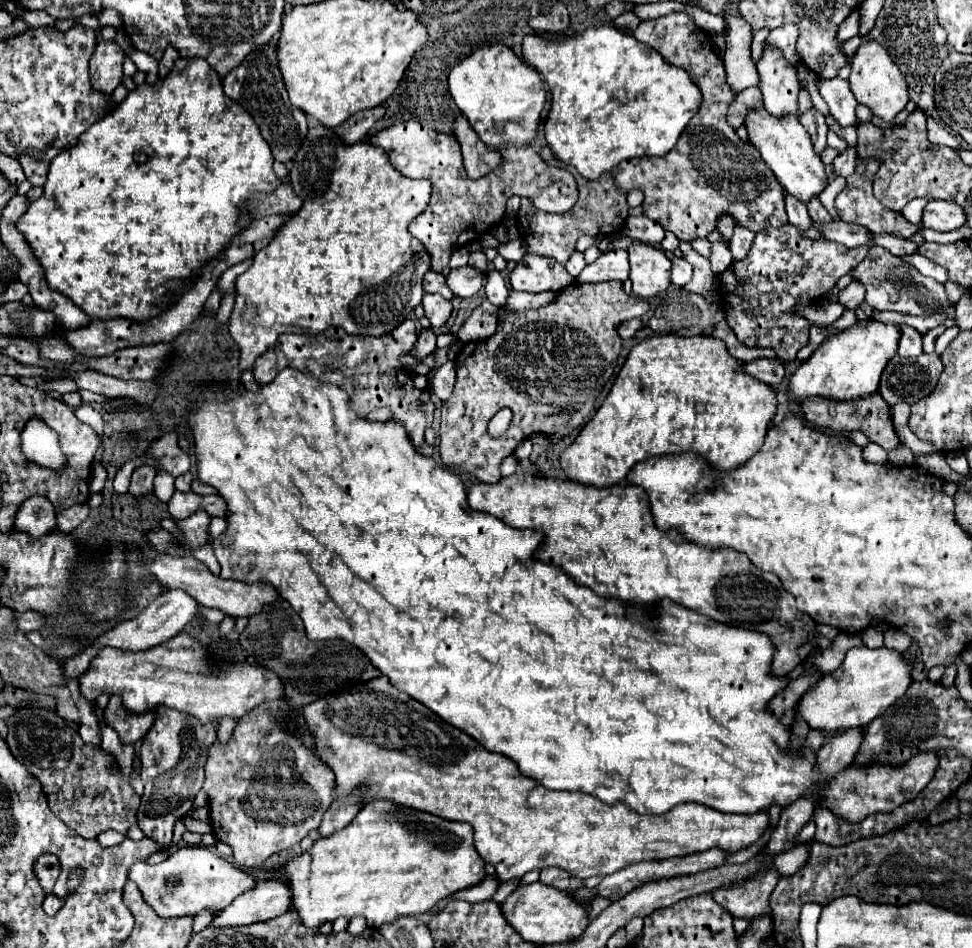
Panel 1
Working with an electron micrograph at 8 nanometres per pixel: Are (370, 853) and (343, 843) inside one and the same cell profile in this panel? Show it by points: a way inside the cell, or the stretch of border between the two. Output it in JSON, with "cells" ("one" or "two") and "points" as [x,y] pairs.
{"cells":"one","points":[[353,853]]}

